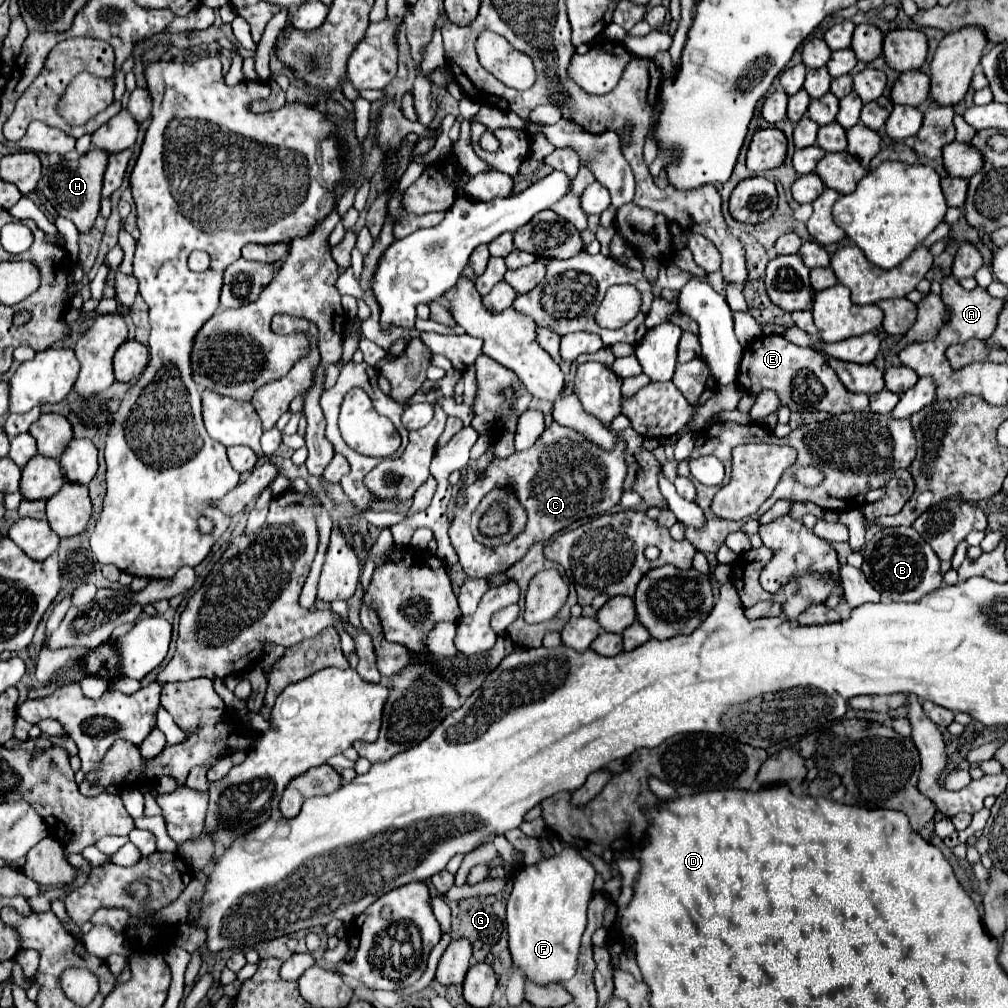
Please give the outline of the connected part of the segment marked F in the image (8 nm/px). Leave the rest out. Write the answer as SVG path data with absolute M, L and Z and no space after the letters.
M563 849L559 855L543 859L535 865L527 865L521 873L517 873L511 897L507 901L507 929L511 959L523 971L525 979L537 985L549 985L565 983L575 975L581 935L587 927L587 905L593 895L595 875L595 867L573 849Z

